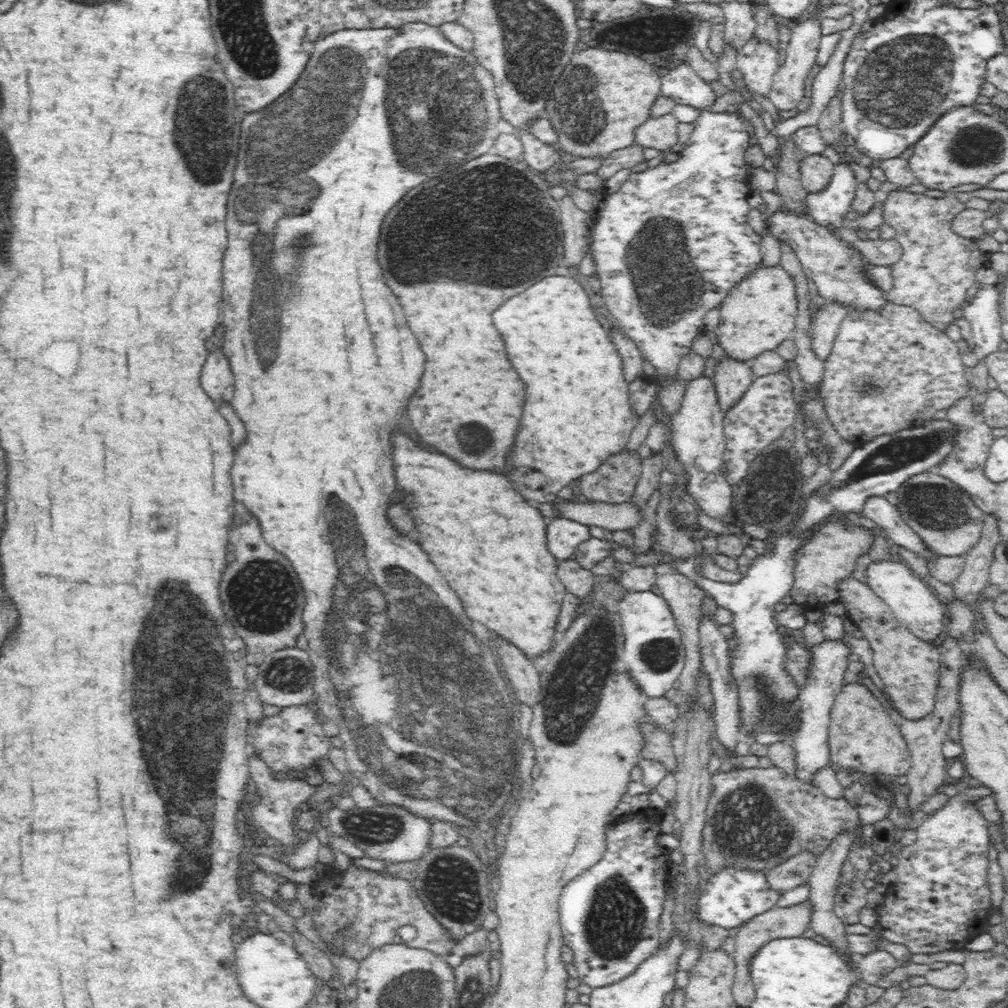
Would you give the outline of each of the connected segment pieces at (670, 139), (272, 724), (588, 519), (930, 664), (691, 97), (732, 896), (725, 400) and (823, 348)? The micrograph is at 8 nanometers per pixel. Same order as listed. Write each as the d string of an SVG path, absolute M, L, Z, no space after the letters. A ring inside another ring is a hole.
M672 114L658 118L650 117L644 124L636 127L635 142L643 148L655 148L664 152L678 143L679 120Z
M309 705L281 706L280 712L274 716L265 716L257 723L246 723L247 740L249 745L260 757L272 776L287 771L298 771L313 768L318 770L321 760L328 758L328 750L334 741L330 738L328 730L317 717L314 709Z
M576 500L555 503L560 518L574 520L586 526L597 526L611 531L632 529L644 518L642 509L632 501L620 504L580 502Z
M900 624L900 628L902 630L888 632L890 636L886 636L884 644L882 644L884 650L880 650L880 638L865 639L872 650L874 650L874 644L878 646L878 652L873 652L873 666L884 683L890 702L896 710L900 710L899 713L904 718L918 720L928 716L934 710L942 653L940 653L939 647L924 642L902 624ZM894 634L900 634L900 636L894 638Z
M682 62L664 75L661 75L661 94L675 100L675 104L693 106L704 110L715 103L712 88L705 82L689 63Z
M721 868L716 874L708 876L704 884L699 884L697 893L700 895L698 896L698 907L700 908L698 908L695 918L706 925L716 924L731 932L751 918L759 916L773 907L776 908L784 894L768 885L766 872L733 870L733 868Z
M726 356L715 367L713 383L720 410L730 410L748 387L757 379L746 361L730 359Z
M838 303L824 305L813 312L811 327L809 330L812 351L826 361L833 350L833 345L838 334L842 320L850 311Z

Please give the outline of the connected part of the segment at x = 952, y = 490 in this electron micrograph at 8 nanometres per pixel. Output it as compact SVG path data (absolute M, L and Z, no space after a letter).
M938 472L915 474L899 486L896 496L896 507L906 524L921 536L927 548L935 554L964 556L978 542L986 514L973 504L966 491Z

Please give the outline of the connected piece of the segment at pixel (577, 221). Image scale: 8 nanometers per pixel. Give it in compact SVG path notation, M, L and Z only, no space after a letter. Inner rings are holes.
M565 195L558 202L561 213L562 240L564 241L564 264L568 269L578 267L586 253L588 237L592 234L594 221L590 213L584 212L572 201L570 195Z

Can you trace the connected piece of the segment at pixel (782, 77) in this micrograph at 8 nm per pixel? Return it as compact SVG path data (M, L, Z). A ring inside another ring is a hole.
M824 17L811 18L802 20L793 27L790 35L786 38L781 55L785 56L784 64L779 66L779 72L774 75L774 87L771 89L769 96L770 102L780 110L792 110L798 106L798 102L804 96L802 88L808 73L816 63L819 42L822 36L820 33L820 22Z

